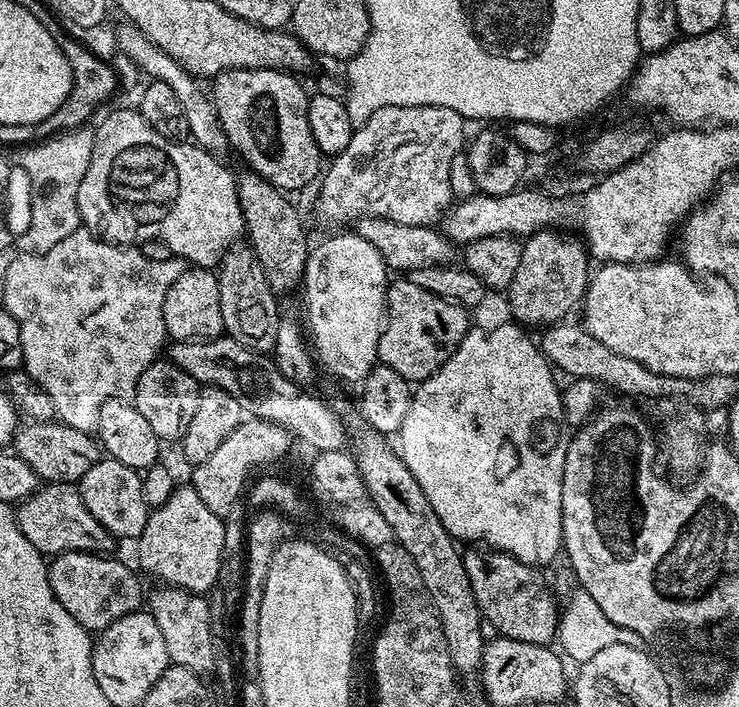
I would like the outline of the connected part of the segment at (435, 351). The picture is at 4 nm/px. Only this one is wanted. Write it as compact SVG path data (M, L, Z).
M410 278L393 279L388 285L387 315L377 346L379 363L390 366L410 382L430 378L458 350L470 327L469 309L461 304L438 298L422 286L414 286Z

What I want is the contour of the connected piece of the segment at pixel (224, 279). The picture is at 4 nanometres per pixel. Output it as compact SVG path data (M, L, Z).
M240 247L229 248L218 265L218 290L222 302L224 332L242 346L261 354L268 354L273 351L275 339L278 338L282 308L281 305L276 305L277 293L272 291L252 248Z

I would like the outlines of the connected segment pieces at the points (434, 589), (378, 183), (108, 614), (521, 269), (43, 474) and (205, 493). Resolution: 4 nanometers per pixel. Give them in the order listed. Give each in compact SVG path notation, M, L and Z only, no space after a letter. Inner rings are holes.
M366 423L357 424L357 428L350 432L350 451L356 459L358 474L362 474L367 499L386 518L387 525L393 531L393 541L402 545L406 554L414 558L414 566L418 566L418 574L422 574L426 594L430 594L434 610L442 622L453 668L461 677L475 677L481 671L483 662L485 625L482 623L478 602L474 598L474 590L470 590L470 574L466 574L461 549L456 549L459 548L457 541L452 539L446 526L442 526L438 514L434 514L430 498L422 494L418 478L410 474L393 441L391 444L388 441L391 439L385 433L374 430Z
M385 106L374 110L370 114L370 118L362 125L359 125L353 131L350 138L350 146L346 146L346 150L342 150L342 154L338 154L327 165L326 171L323 173L322 179L319 181L320 193L316 196L316 216L324 224L348 224L351 225L361 217L373 216L374 218L389 219L390 222L404 223L406 226L436 226L441 223L442 217L454 203L454 197L450 190L450 162L454 162L456 156L461 155L462 149L466 144L466 136L464 140L464 124L465 117L459 116L454 110L450 110L446 106Z
M62 552L48 564L48 577L50 578L50 590L54 590L54 598L66 606L70 618L78 622L89 634L99 634L104 631L110 622L118 622L126 614L137 611L140 604L140 580L120 560L111 560L108 554L94 552Z
M543 228L527 237L522 243L522 262L514 274L514 282L506 290L511 319L529 329L543 329L549 324L559 324L572 307L583 301L590 279L590 257L583 240L564 230Z
M28 422L17 427L16 437L10 448L16 453L30 470L41 481L48 484L75 485L90 470L90 466L97 464L102 458L102 449L95 435L74 430L74 426L66 426L59 422Z
M245 418L240 421L239 426L206 458L206 462L195 465L191 469L192 480L190 486L218 514L221 518L227 517L227 512L236 504L236 499L245 491L249 483L251 474L255 468L260 468L263 464L272 464L275 460L280 460L288 452L288 447L294 444L294 437L288 429L280 424L275 424L269 420L257 420L255 418ZM245 483L245 484L244 484Z

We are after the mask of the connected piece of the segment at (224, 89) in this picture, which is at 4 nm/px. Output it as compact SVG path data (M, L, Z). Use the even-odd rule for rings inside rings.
M231 68L219 72L211 81L212 88L210 84L212 104L231 151L237 152L251 171L288 194L306 187L322 172L322 153L310 134L310 96L296 80L293 73L278 68Z

